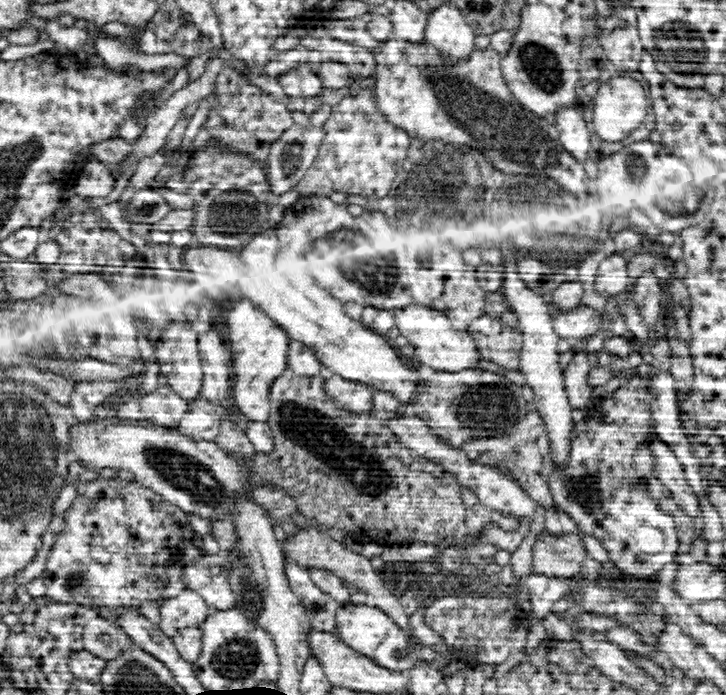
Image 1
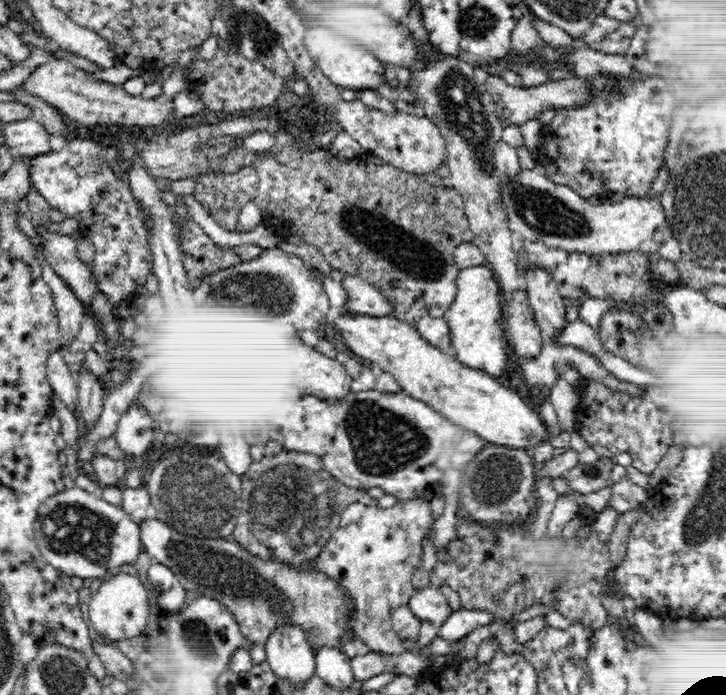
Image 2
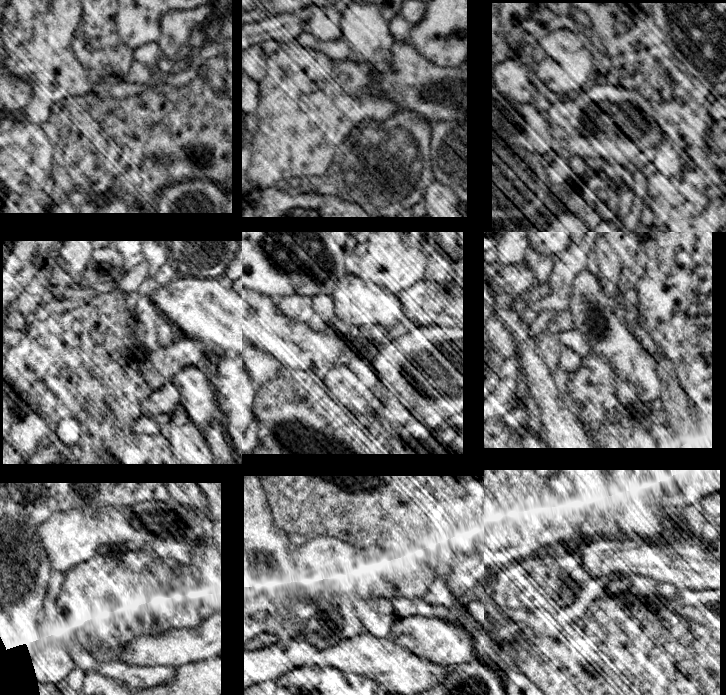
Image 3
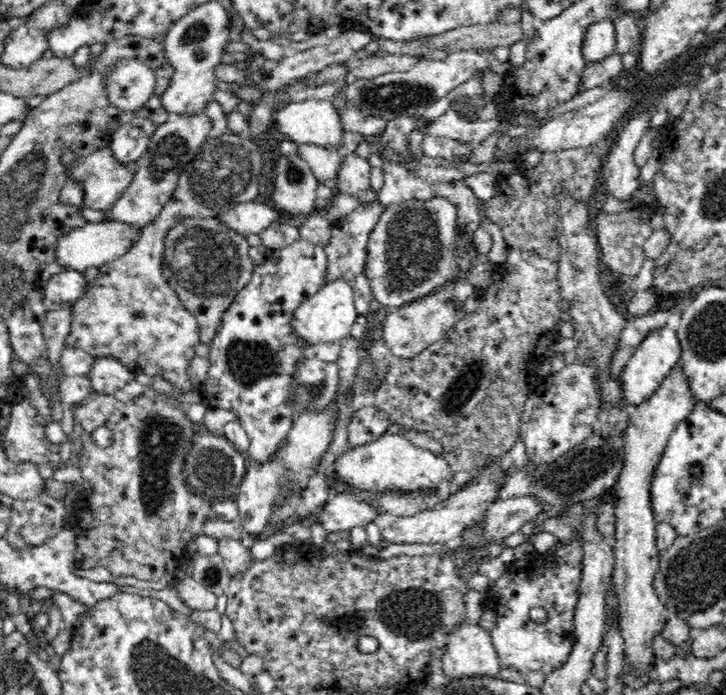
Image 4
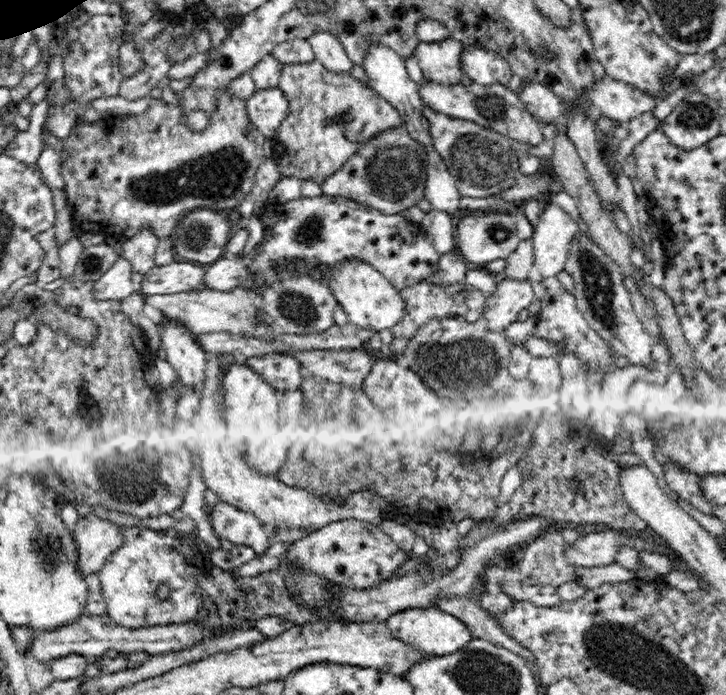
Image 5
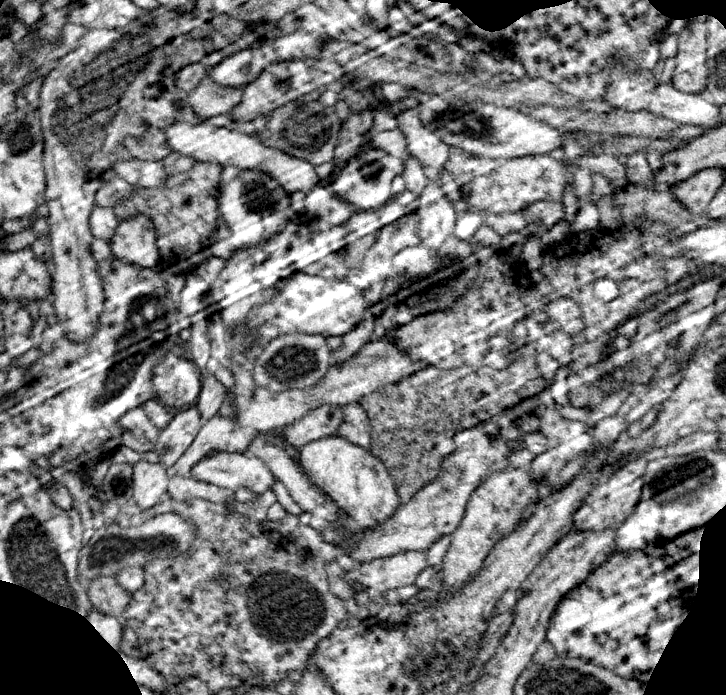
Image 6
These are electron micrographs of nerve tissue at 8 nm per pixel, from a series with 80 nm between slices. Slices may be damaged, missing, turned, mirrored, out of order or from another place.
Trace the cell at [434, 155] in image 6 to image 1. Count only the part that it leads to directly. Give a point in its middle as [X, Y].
[612, 277]

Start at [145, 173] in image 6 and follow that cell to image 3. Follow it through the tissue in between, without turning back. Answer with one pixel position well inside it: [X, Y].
[325, 23]

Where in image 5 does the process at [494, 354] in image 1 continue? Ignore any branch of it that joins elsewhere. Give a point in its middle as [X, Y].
[428, 303]

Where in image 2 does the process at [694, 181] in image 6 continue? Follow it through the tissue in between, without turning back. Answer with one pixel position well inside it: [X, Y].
[25, 137]

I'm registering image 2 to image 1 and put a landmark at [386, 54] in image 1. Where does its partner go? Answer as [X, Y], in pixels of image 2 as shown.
[356, 645]

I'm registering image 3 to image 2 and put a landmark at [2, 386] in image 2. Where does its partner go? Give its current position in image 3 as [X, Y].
[689, 242]

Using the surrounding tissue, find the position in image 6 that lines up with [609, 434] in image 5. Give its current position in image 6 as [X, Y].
[591, 233]

